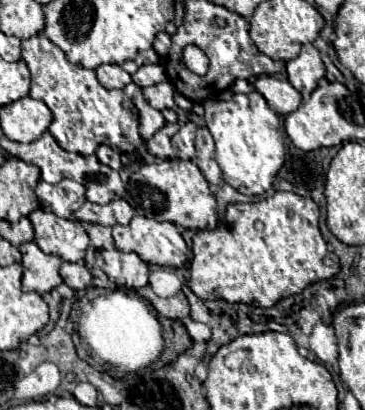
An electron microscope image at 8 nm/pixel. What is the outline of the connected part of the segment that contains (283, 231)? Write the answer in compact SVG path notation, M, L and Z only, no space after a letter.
M275 191L271 197L251 203L227 205L225 221L211 231L193 235L189 289L201 299L223 299L229 303L245 303L253 307L273 307L277 301L301 293L307 285L327 281L339 273L339 259L327 249L319 231L319 207L313 199L297 193Z

